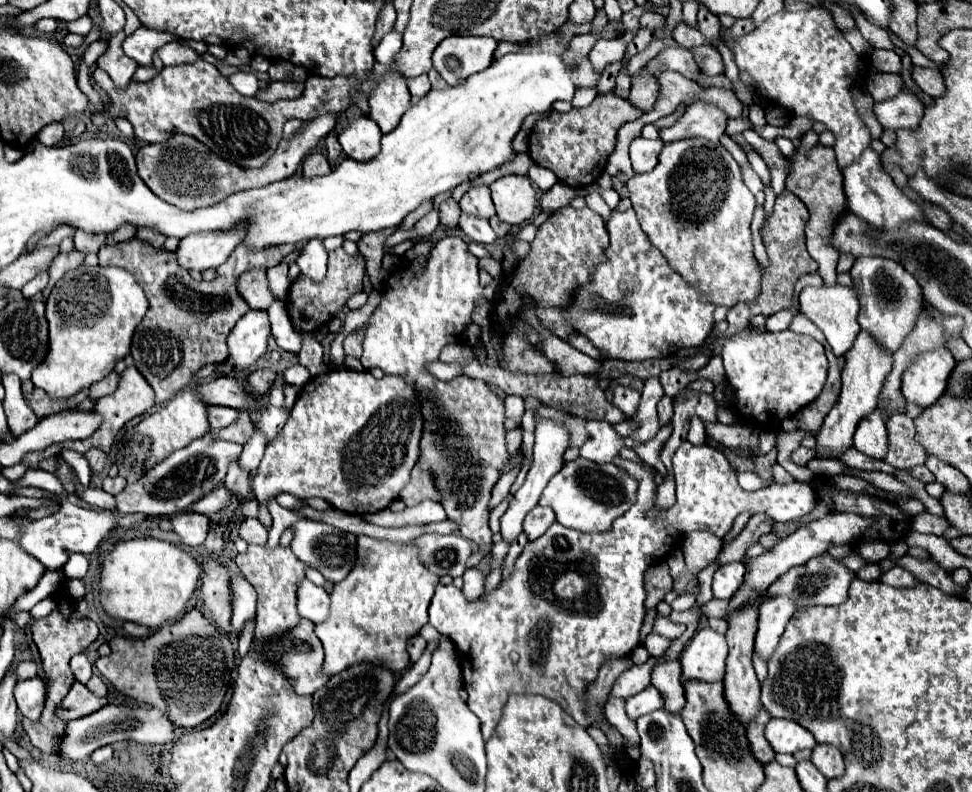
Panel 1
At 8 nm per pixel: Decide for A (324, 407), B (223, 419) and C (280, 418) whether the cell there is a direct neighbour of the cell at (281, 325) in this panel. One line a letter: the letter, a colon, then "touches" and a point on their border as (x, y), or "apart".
A: apart
B: apart
C: apart

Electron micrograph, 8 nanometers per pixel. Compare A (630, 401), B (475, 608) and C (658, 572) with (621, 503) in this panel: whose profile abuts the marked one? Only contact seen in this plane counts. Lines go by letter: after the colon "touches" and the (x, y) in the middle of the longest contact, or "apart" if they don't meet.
A: apart
B: touches (618, 516)
C: apart

